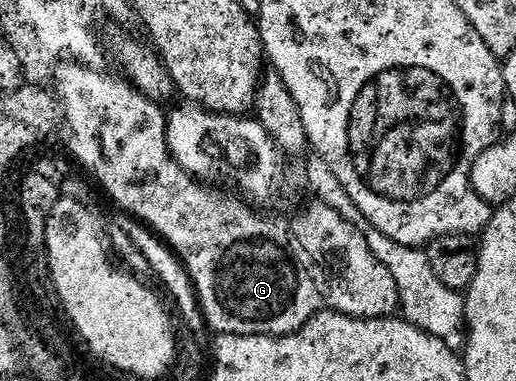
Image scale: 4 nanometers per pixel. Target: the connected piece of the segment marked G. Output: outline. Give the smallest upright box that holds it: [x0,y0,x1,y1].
[53,60,399,334]

